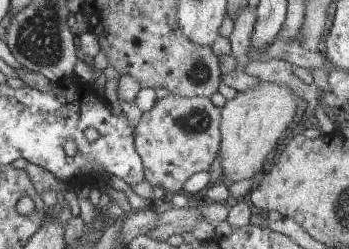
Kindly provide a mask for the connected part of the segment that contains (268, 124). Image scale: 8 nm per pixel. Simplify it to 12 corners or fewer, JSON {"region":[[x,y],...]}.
{"region":[[258,80],[221,109],[223,177],[261,174],[298,96]]}

